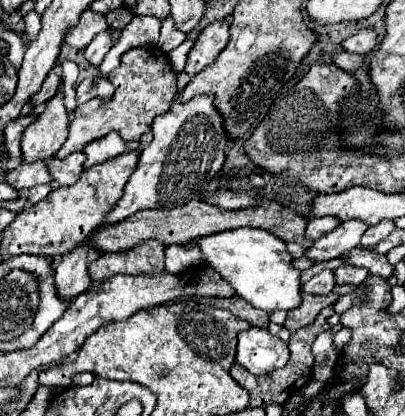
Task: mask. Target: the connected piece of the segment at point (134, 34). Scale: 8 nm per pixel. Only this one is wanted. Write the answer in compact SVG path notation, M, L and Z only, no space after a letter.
M133 16L133 20L123 30L119 42L115 42L113 48L103 58L103 62L99 66L103 76L107 76L109 72L113 72L119 66L119 60L121 60L123 52L127 52L131 48L149 48L149 46L157 44L159 28L161 28L159 18L154 16Z

